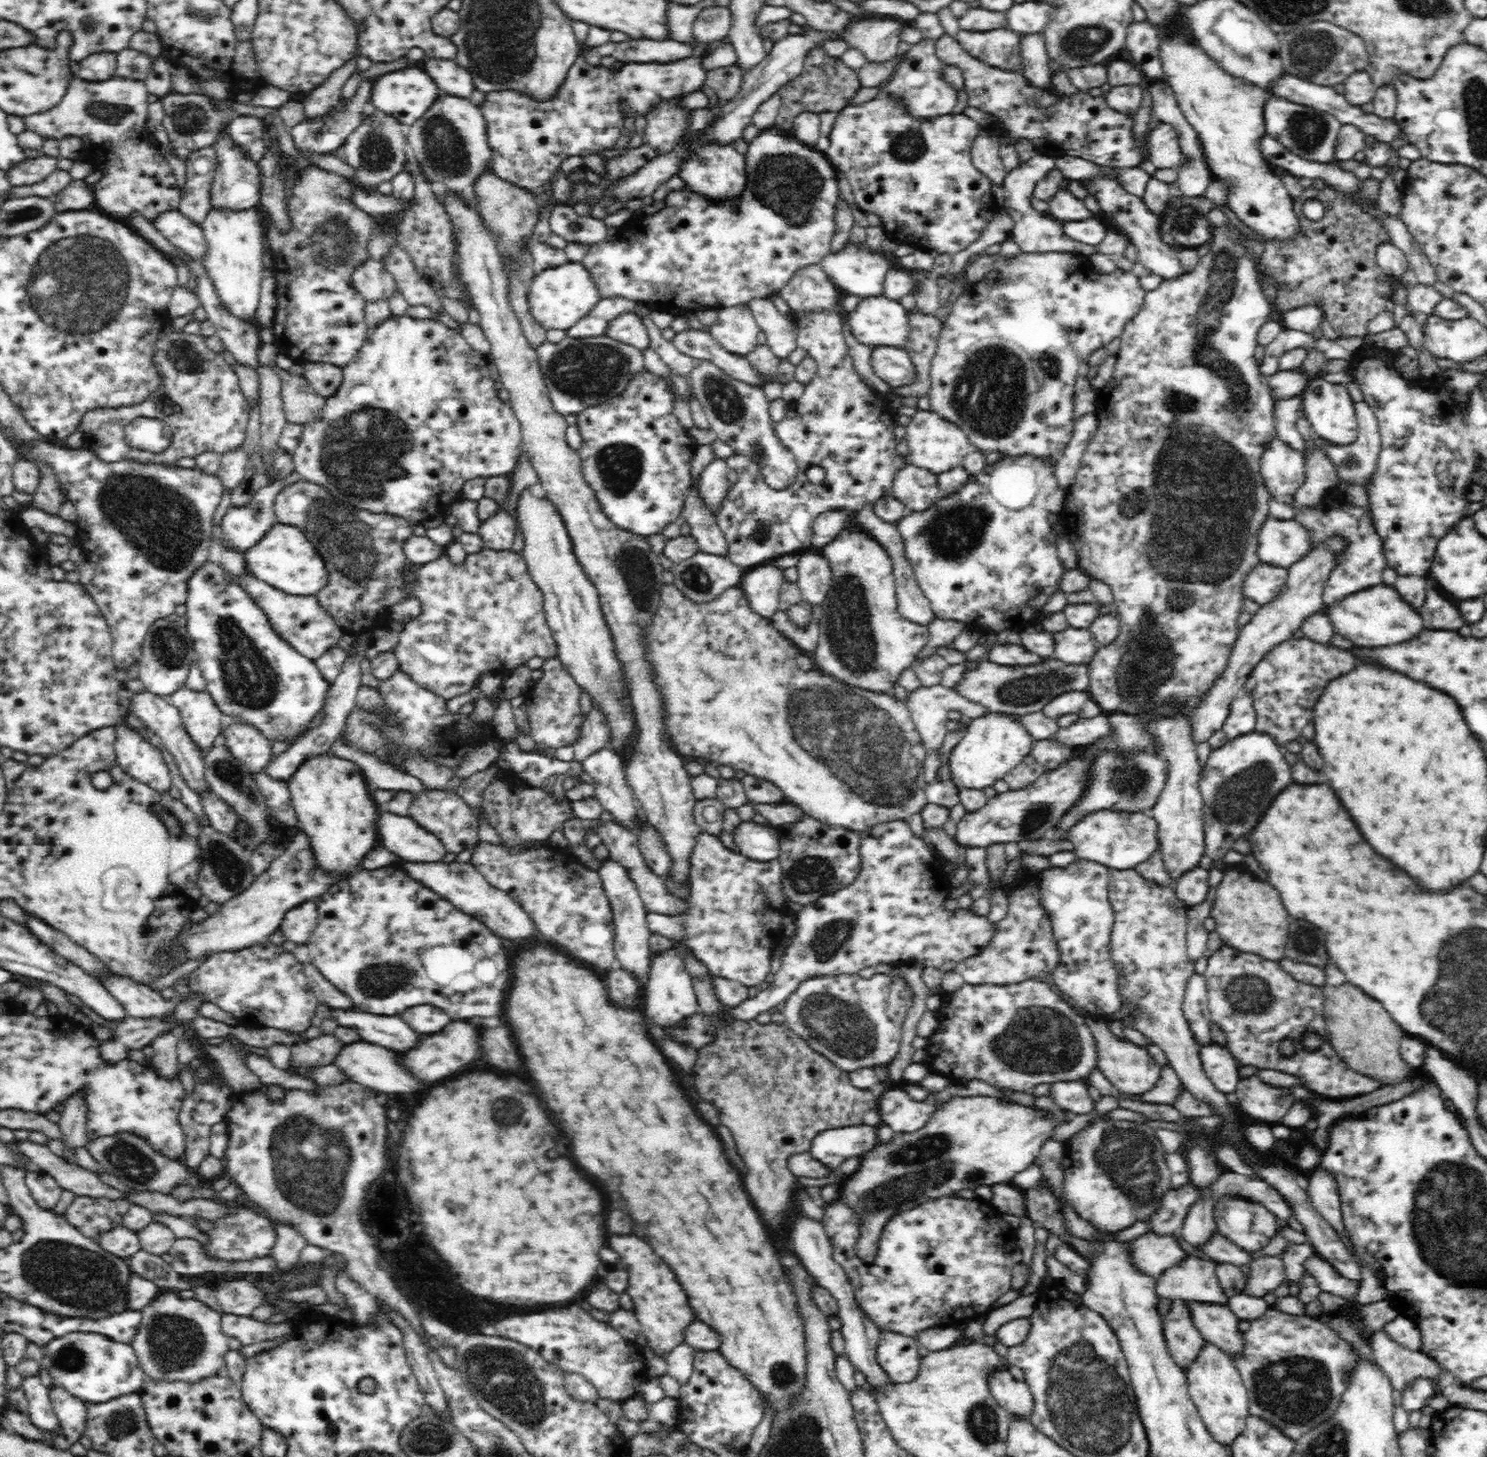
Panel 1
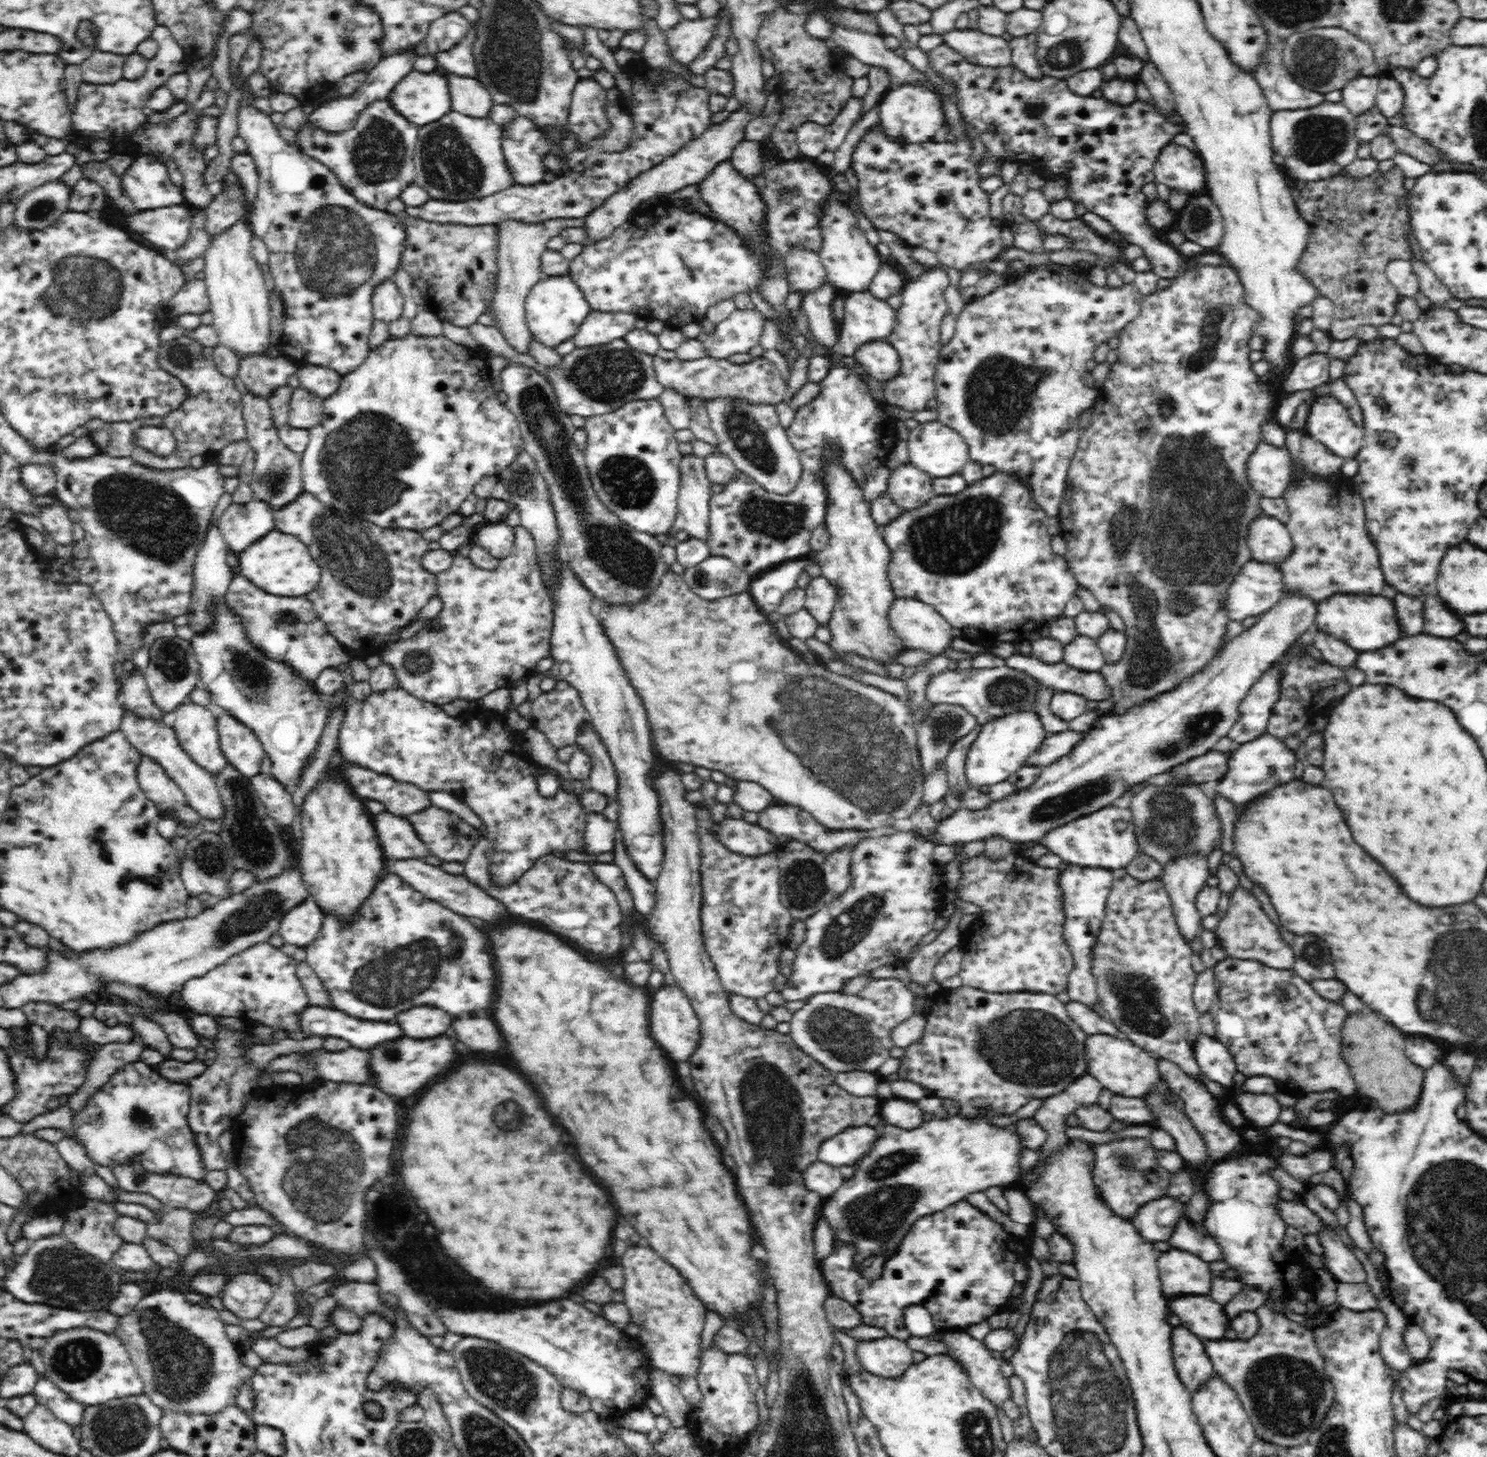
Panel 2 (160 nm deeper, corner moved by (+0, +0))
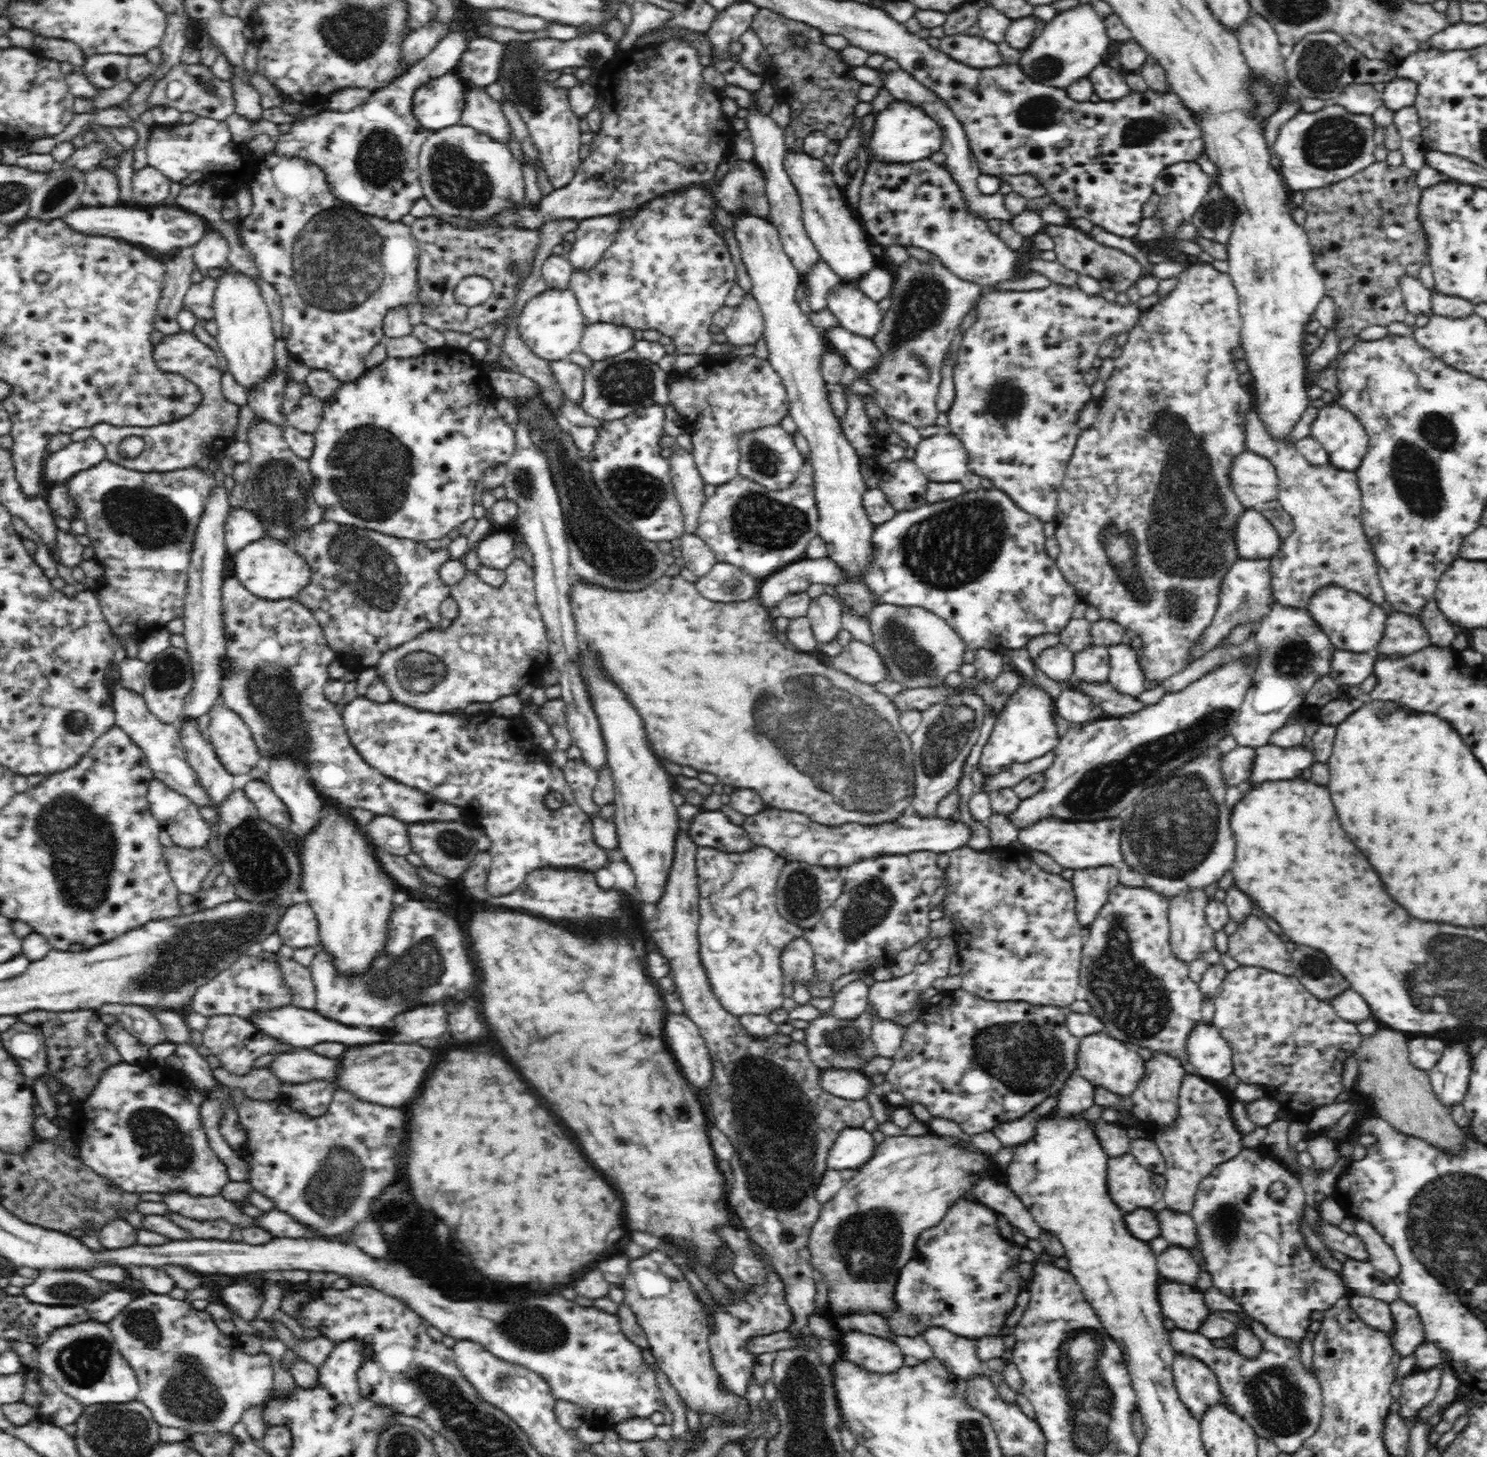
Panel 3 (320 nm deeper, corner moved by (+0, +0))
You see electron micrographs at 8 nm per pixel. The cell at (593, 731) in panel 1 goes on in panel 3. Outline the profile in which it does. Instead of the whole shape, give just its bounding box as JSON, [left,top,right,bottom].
[563,760,600,816]

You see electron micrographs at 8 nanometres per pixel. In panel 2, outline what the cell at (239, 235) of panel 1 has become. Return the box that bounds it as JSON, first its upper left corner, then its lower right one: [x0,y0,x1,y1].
[203,221,271,358]

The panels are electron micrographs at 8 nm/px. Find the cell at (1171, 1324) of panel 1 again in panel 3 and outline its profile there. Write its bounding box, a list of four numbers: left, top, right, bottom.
[1173,1353,1220,1419]

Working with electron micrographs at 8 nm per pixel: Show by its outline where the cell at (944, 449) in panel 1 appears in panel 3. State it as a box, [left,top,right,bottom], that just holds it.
[909,430,969,482]

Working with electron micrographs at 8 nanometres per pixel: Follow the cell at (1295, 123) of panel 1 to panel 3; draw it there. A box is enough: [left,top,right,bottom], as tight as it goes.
[1272,102,1374,192]

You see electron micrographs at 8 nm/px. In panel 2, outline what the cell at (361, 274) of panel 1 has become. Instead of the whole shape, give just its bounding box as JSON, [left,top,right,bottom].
[371,279,404,323]

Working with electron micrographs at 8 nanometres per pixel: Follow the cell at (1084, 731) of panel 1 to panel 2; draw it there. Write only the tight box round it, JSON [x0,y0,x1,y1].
[1026,729,1086,765]

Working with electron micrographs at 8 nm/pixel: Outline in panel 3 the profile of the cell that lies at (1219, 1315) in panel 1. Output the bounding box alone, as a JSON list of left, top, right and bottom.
[1158,1277,1213,1333]

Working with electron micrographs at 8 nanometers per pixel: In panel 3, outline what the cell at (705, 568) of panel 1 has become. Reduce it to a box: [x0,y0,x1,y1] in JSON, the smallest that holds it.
[693,561,760,602]

